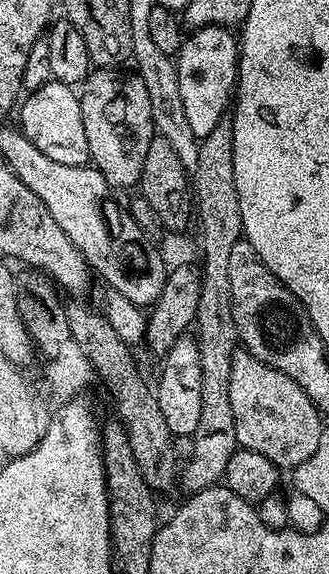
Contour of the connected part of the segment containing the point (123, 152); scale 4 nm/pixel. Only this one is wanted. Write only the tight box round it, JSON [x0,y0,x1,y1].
[79,68,155,187]

